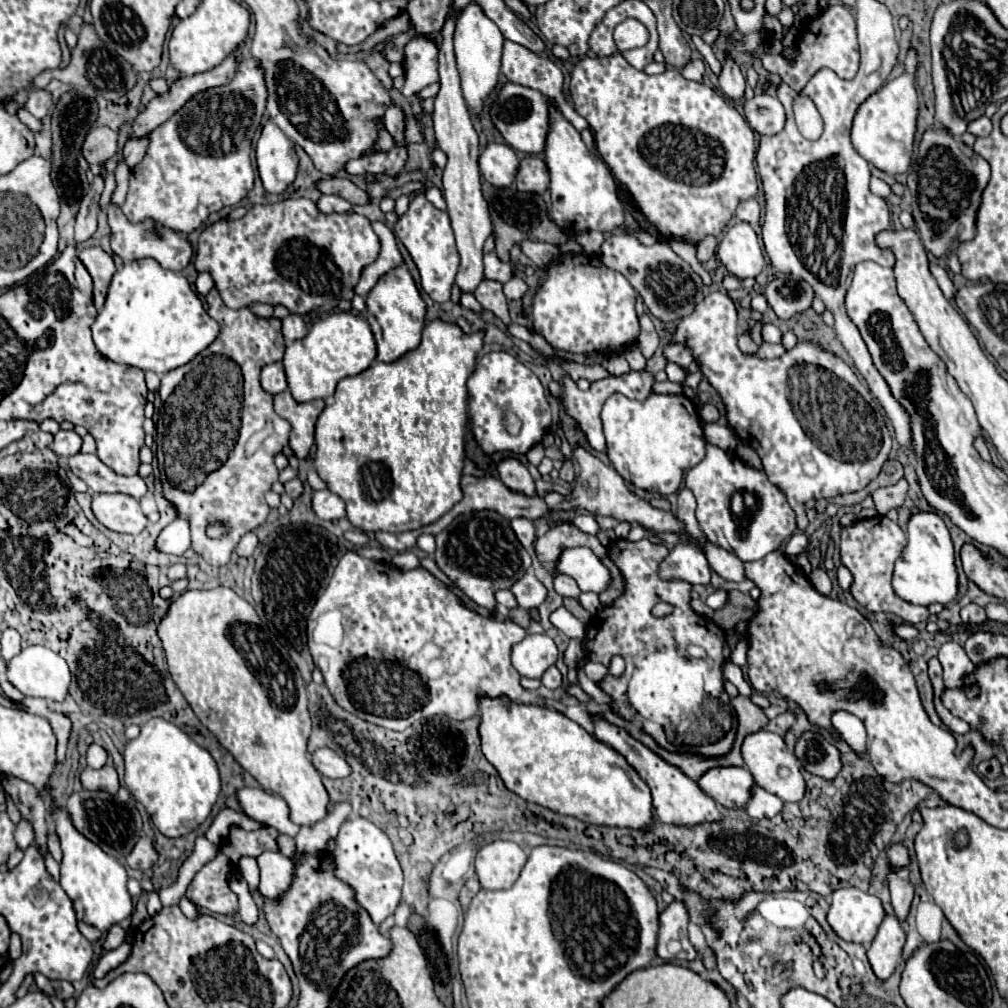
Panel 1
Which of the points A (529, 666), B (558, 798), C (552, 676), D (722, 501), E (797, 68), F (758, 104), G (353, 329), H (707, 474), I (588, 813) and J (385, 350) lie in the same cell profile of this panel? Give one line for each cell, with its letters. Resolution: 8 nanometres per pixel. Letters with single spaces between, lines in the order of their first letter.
A
B I
C
D H
E
F
G
J

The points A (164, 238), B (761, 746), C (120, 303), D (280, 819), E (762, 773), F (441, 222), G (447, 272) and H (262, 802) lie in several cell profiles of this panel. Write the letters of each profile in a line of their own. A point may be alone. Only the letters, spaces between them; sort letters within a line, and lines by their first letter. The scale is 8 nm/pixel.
A
B E
C
D H
F G

